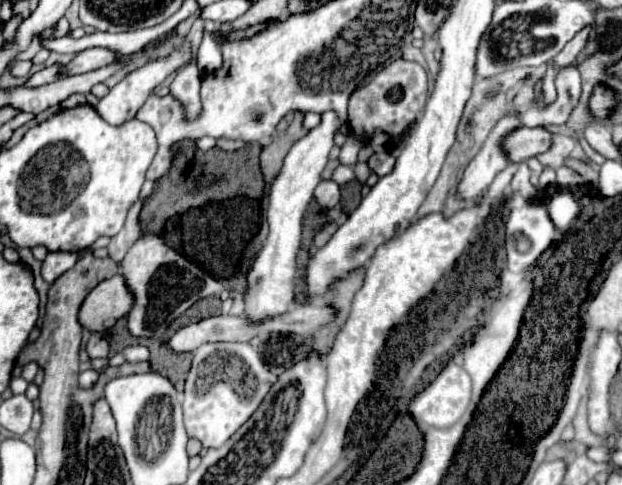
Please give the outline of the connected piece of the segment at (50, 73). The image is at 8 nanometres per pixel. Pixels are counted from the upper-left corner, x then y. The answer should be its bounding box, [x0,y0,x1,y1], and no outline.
[26,64,62,86]

